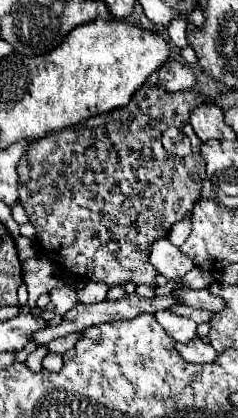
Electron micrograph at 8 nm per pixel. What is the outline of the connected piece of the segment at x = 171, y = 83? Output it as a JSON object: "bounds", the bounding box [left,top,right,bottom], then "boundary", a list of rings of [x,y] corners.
{"bounds":[160,62,196,92],"boundary":[[[166,62],[160,68],[160,86],[166,88],[168,92],[190,90],[194,88],[194,84],[196,84],[196,76],[182,62]]]}

